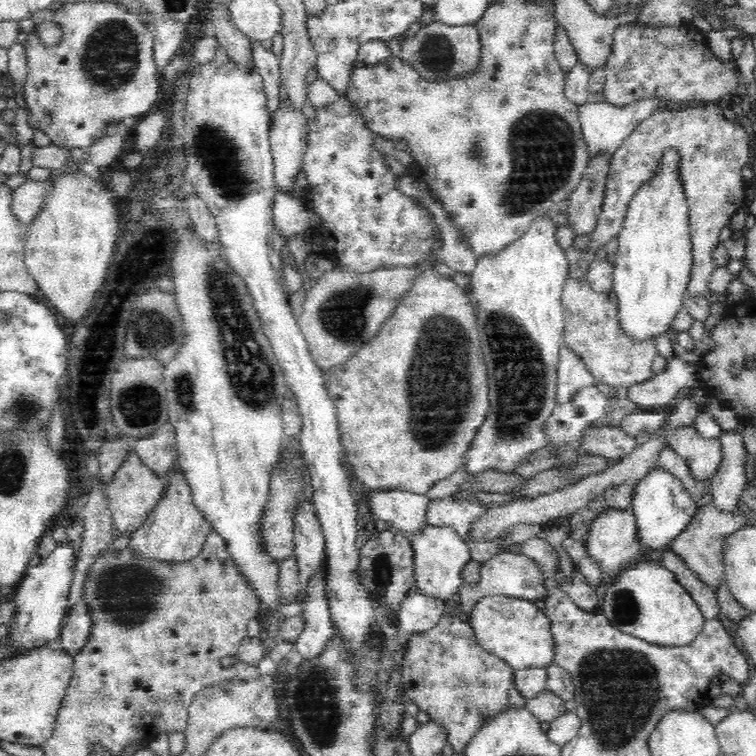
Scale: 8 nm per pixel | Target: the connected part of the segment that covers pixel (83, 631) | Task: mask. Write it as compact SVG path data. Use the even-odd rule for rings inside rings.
M72 604L60 630L59 642L62 650L68 651L72 656L77 655L90 638L90 626L90 611L86 604Z

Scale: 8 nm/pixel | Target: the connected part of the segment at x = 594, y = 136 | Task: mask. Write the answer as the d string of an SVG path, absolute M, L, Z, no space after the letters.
M645 99L627 106L615 106L608 102L588 102L579 107L578 118L580 119L583 135L587 142L587 153L589 156L596 156L598 152L614 154L620 144L638 128L638 125L660 107L664 101L660 99Z

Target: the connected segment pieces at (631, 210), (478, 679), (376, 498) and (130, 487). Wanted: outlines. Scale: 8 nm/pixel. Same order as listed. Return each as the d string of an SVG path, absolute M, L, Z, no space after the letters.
M677 148L664 149L655 173L642 182L642 186L630 200L622 230L618 234L619 244L615 254L611 290L618 297L618 319L622 322L622 329L636 341L650 337L656 340L666 335L672 328L674 318L684 308L683 299L693 267L693 244L689 229L689 205L682 188L680 166L681 153Z
M445 614L434 626L410 636L402 660L404 693L447 730L447 743L463 754L474 734L509 704L514 670L496 655L478 646L467 621Z
M388 490L370 491L368 503L374 518L384 520L392 528L410 535L429 525L426 522L426 508L430 501L426 495Z
M129 446L126 460L114 474L114 480L108 484L106 496L108 508L113 518L113 528L122 532L134 532L142 526L142 522L150 516L151 510L158 504L159 497L166 489L164 478L156 476L152 469L142 462L142 459L134 451L134 446Z

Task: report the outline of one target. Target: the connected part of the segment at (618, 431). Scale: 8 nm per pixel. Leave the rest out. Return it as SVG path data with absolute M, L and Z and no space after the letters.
M593 426L584 428L582 453L620 460L637 448L637 441L625 434L620 426Z

